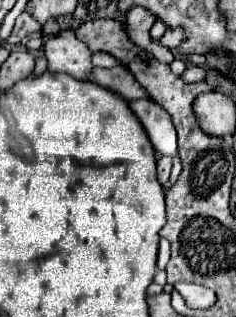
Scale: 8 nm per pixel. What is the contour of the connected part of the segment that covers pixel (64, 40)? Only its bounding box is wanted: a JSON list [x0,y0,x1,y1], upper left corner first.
[44,28,92,80]

